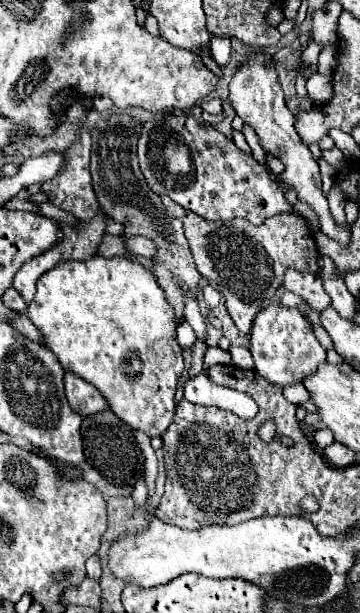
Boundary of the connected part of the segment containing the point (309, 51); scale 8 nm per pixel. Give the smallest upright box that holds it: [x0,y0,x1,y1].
[302,40,320,76]

